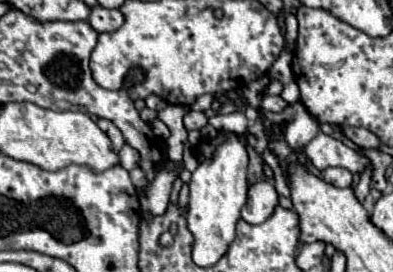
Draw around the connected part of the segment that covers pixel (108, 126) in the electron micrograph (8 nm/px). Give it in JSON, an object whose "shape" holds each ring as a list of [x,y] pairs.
{"shape":[[[97,119],[97,125],[111,137],[111,141],[113,141],[113,149],[115,149],[115,151],[119,151],[119,149],[125,145],[125,137],[123,137],[123,133],[121,133],[109,119]]]}

